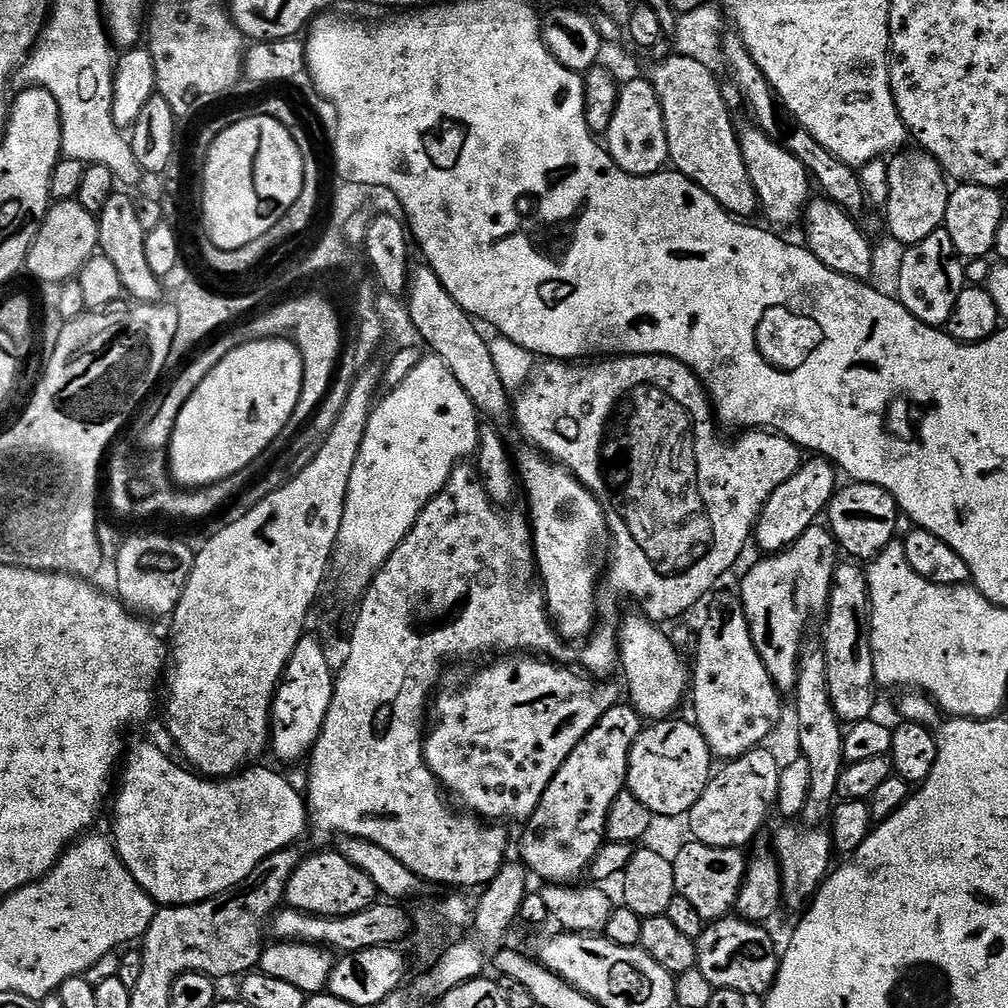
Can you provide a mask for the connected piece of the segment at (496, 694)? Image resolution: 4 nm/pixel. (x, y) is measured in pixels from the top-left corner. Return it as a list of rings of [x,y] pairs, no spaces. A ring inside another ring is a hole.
[[[508,654],[503,658],[493,660],[496,660],[493,664],[488,664],[485,668],[478,669],[477,672],[469,678],[468,685],[466,685],[465,688],[442,689],[443,687],[441,687],[439,691],[435,693],[434,703],[430,708],[430,727],[427,729],[424,738],[424,760],[430,766],[433,774],[436,775],[437,781],[439,781],[453,797],[456,795],[457,798],[465,804],[463,807],[467,809],[469,813],[475,814],[477,817],[483,818],[488,822],[508,822],[504,820],[513,820],[517,826],[523,826],[527,824],[528,819],[534,814],[534,810],[538,806],[538,802],[542,798],[546,786],[550,786],[550,782],[554,778],[554,774],[558,774],[562,762],[566,762],[566,758],[570,758],[574,746],[578,746],[578,742],[582,742],[582,738],[587,732],[604,717],[606,710],[610,710],[614,705],[621,703],[622,688],[621,685],[619,688],[616,684],[597,682],[587,675],[584,675],[585,677],[579,676],[578,673],[571,672],[568,668],[559,668],[556,662],[553,662],[551,659],[537,658],[532,654]]]

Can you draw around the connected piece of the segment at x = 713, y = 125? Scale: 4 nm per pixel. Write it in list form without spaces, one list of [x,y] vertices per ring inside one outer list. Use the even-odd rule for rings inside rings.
[[[671,54],[660,63],[653,63],[651,68],[650,79],[656,88],[666,122],[668,158],[671,167],[681,172],[687,180],[693,180],[702,190],[706,190],[706,194],[710,194],[710,198],[719,202],[725,212],[737,218],[752,218],[760,208],[760,199],[750,182],[750,174],[742,158],[738,128],[732,125],[732,116],[728,113],[724,92],[716,81],[717,73],[700,62],[679,54]]]

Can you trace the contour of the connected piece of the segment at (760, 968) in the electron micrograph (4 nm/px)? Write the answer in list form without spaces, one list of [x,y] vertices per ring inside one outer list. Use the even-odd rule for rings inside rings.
[[[732,914],[722,920],[711,921],[696,941],[696,967],[706,974],[706,982],[710,982],[713,989],[738,990],[746,998],[767,996],[776,981],[781,961],[768,930]]]

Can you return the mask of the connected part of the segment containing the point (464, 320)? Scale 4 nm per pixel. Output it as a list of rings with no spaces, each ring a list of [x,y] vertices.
[[[417,262],[411,265],[406,289],[407,300],[408,316],[412,319],[417,334],[421,336],[420,340],[430,349],[431,355],[446,362],[450,374],[458,378],[458,386],[466,390],[477,413],[495,422],[500,422],[507,412],[509,415],[510,392],[498,378],[497,368],[490,356],[489,341],[476,329],[477,321],[466,310],[462,310],[462,306],[458,306],[454,298],[450,298],[446,286],[442,286],[438,274],[434,274],[429,264]]]

